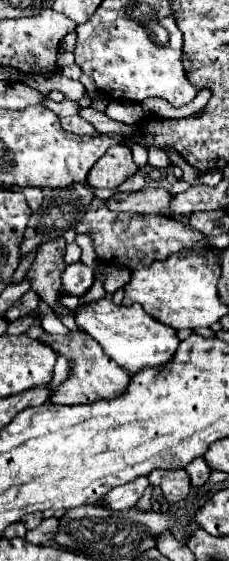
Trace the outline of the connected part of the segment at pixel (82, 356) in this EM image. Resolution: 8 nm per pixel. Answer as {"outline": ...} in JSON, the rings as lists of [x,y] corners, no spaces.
{"outline":[[[70,332],[68,336],[46,334],[42,342],[48,342],[56,352],[62,352],[68,360],[74,360],[74,374],[66,382],[62,382],[58,388],[50,390],[50,402],[66,404],[66,406],[90,404],[96,400],[112,400],[124,394],[124,390],[128,388],[128,382],[130,382],[128,372],[124,372],[112,358],[108,358],[100,348],[100,344],[96,344],[96,340],[92,340],[88,334],[84,332]]]}

